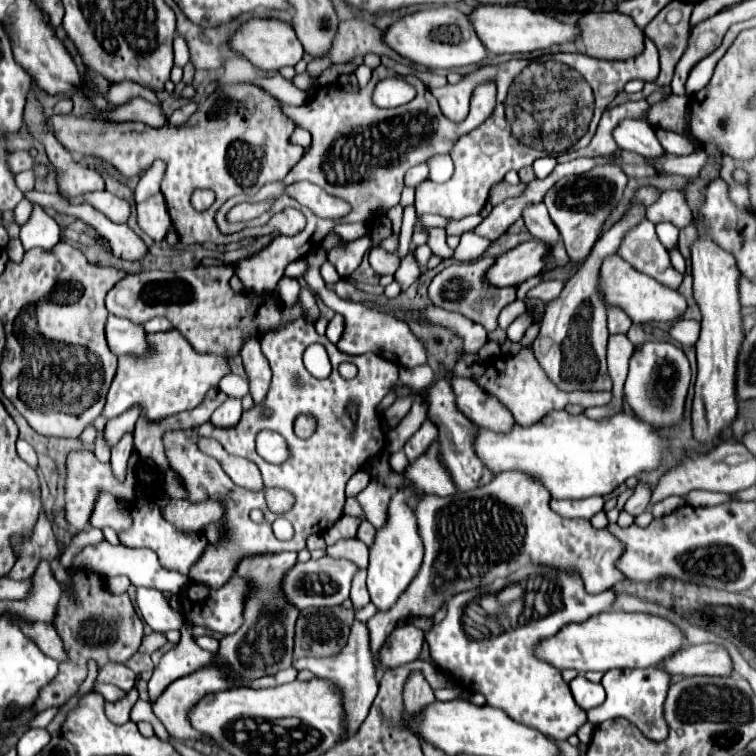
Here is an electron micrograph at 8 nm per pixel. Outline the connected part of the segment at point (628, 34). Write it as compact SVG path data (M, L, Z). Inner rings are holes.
M590 12L584 14L580 20L580 30L584 36L580 36L580 42L584 46L584 52L592 58L600 60L630 60L644 52L644 32L634 24L634 20L620 12Z

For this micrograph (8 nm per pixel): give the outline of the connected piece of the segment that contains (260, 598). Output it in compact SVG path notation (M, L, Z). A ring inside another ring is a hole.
M278 552L278 554L254 554L254 556L246 556L238 562L236 566L236 572L234 576L240 576L240 578L246 578L248 580L248 586L250 586L250 592L244 600L244 624L240 626L240 630L232 636L226 636L220 640L220 650L218 650L218 660L188 674L188 676L182 676L178 680L174 680L164 692L162 696L156 700L156 704L152 706L156 718L166 726L168 734L176 740L198 740L198 742L210 742L214 744L208 736L200 734L194 730L194 726L190 724L190 708L194 708L206 694L214 694L214 692L222 692L222 690L230 690L230 688L240 688L240 686L246 686L248 682L252 680L258 680L262 676L272 676L288 666L292 666L292 652L294 652L294 634L296 634L296 618L298 618L298 608L294 604L288 602L284 590L282 590L282 584L284 584L284 578L288 576L288 572L294 568L296 564L296 558L298 554L296 552Z

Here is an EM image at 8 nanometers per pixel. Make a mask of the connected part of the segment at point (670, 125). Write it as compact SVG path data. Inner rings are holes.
M668 96L664 102L650 106L648 120L656 128L674 130L682 136L686 136L690 142L692 136L688 136L688 98L686 96Z

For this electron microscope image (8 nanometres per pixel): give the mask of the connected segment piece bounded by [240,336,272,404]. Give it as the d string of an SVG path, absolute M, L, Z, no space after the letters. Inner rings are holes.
M246 336L240 354L244 358L244 368L246 368L248 382L250 382L250 396L254 398L256 404L262 404L266 394L268 394L268 388L270 388L272 372L270 372L268 360L260 352L258 338L256 336Z

